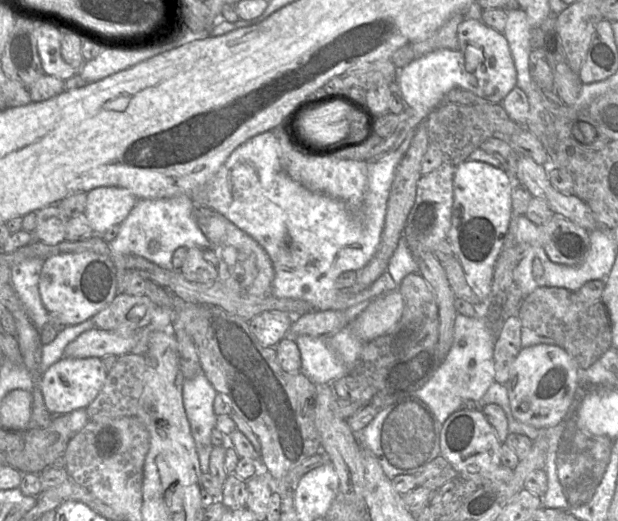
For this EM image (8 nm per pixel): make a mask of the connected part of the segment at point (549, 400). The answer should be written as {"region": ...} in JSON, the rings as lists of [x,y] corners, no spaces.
{"region":[[[537,344],[522,348],[505,383],[513,416],[522,423],[538,428],[556,426],[575,398],[578,380],[579,371],[574,359],[559,345]]]}

